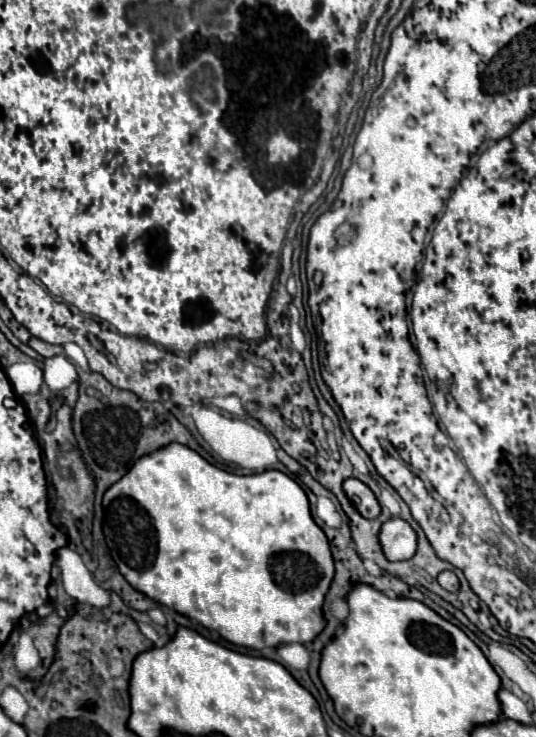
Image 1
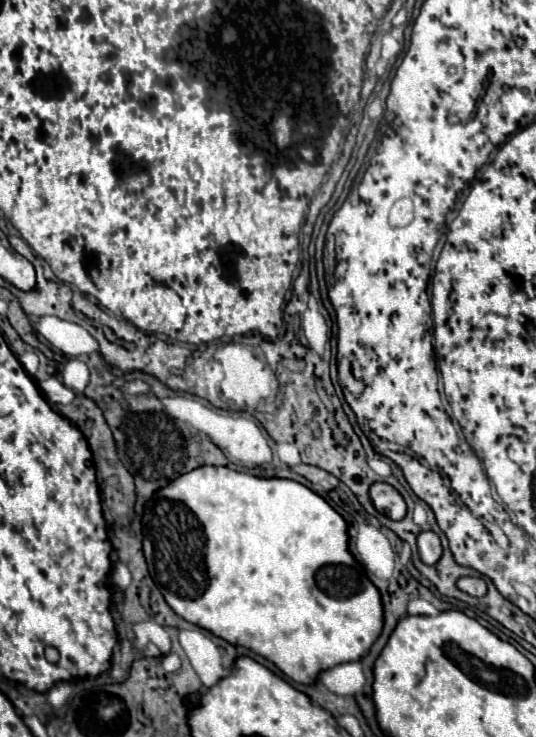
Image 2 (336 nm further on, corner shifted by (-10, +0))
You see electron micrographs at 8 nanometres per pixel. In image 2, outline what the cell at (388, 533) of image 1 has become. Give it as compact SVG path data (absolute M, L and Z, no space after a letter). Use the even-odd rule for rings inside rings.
M422 531L418 537L418 551L420 551L422 563L426 563L426 565L438 563L442 557L442 547L440 547L438 535L432 531Z

